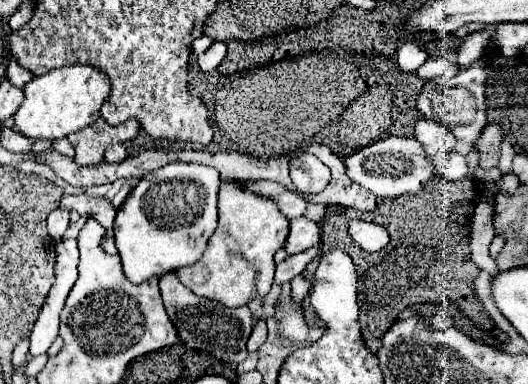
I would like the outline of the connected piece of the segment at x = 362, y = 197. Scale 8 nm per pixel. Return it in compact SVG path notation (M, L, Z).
M312 143L312 153L324 161L330 171L332 171L332 181L328 183L328 187L318 193L318 195L304 195L304 199L308 199L308 203L320 203L320 205L346 205L358 211L372 211L376 209L376 197L366 191L360 185L354 185L344 171L344 163L340 161L340 157L336 157L328 147L322 147L318 143Z

